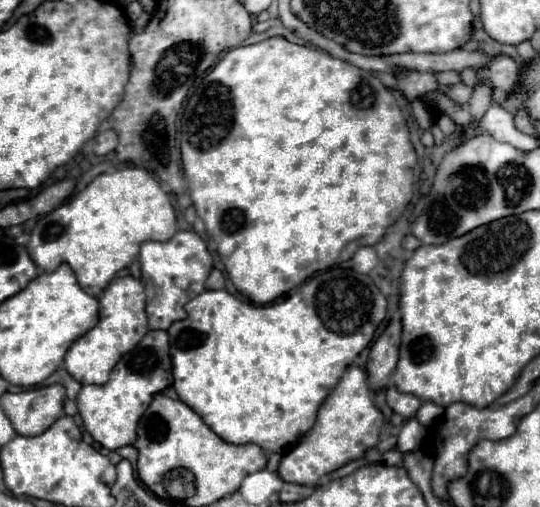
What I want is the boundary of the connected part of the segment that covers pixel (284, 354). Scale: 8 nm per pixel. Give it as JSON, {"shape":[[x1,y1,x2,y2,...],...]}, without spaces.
{"shape":[[331,267,327,271,317,273,313,279,303,283,301,287,291,290,287,299,271,305,253,305,253,303,243,303,241,299,233,297,227,291,203,291,195,299,191,299,185,305,187,319,177,321,169,327,169,343,171,343,171,359,173,359,173,387,183,403,187,403,223,441,227,443,255,443,263,447,267,453,283,453,289,447,297,443,299,437,303,437,315,423,317,411,325,397,331,393,331,389,339,383,343,371,353,363,353,359,371,343,373,333,377,325,385,319,385,309,387,309,387,299,379,293,377,285,371,281,369,275,357,273,353,269,341,269,341,267]]}

